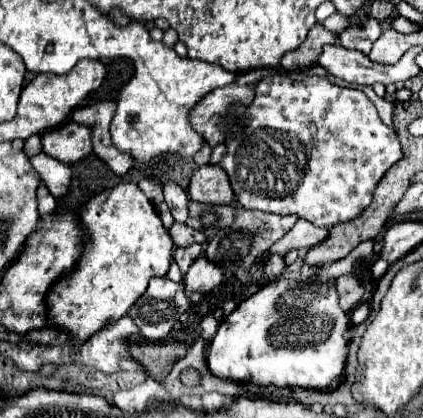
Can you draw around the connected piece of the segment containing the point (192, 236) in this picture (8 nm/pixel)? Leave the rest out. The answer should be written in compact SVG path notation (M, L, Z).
M173 222L171 228L169 228L169 236L173 238L175 246L191 246L195 242L203 244L205 242L205 234L195 230L195 228L189 228L185 224L179 224L179 222Z

